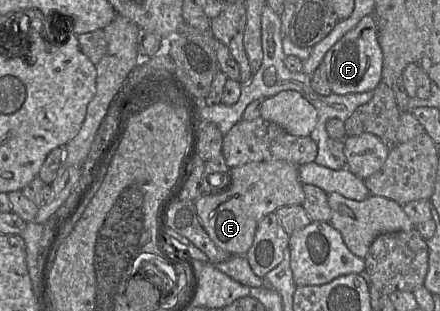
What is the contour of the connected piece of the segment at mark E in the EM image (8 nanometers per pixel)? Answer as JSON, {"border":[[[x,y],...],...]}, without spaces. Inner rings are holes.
{"border":[[[267,161],[233,167],[230,170],[231,185],[227,191],[220,194],[203,194],[198,198],[194,202],[197,215],[215,245],[232,256],[245,256],[252,246],[258,224],[267,214],[274,213],[283,206],[302,205],[305,195],[298,173],[299,166],[287,161]]]}

